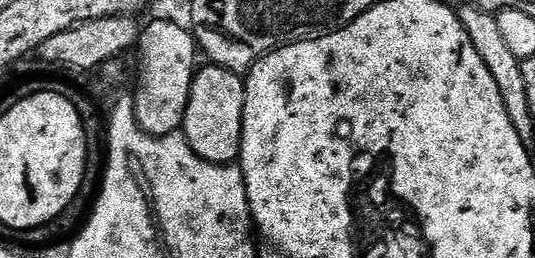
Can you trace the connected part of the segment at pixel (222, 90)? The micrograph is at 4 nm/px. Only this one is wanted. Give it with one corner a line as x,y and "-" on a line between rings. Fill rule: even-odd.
199,66
194,72
192,89
188,97
188,109
182,118
181,134
201,159
209,163
230,165
239,158
242,149
242,118
246,100
246,84
243,76
227,67

